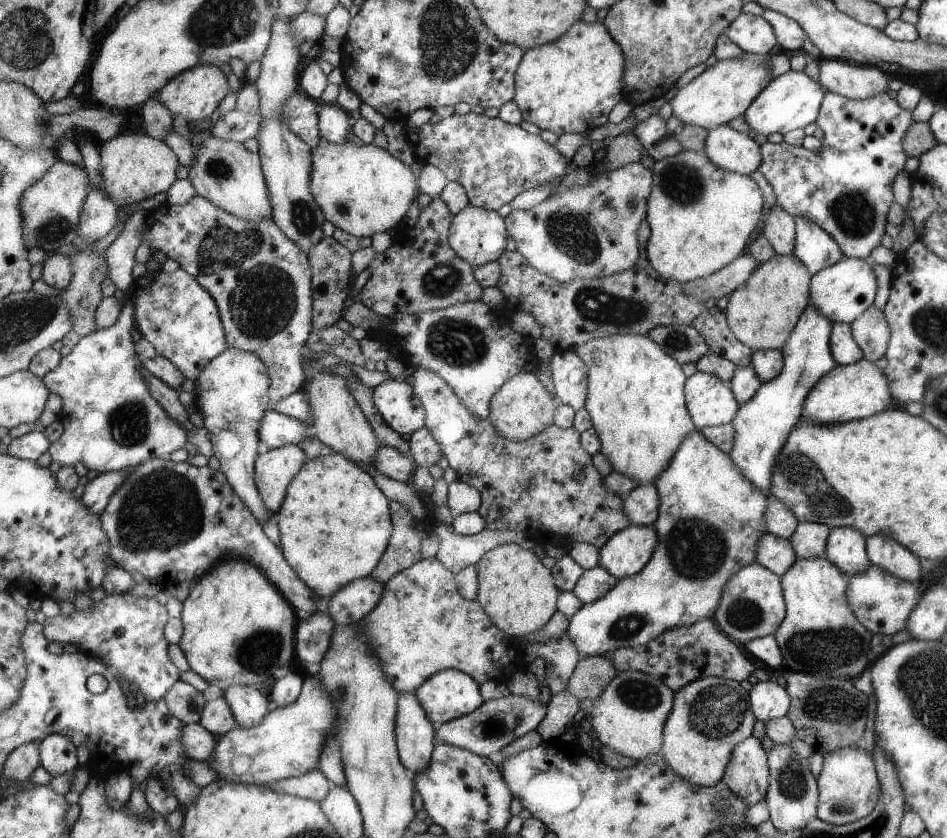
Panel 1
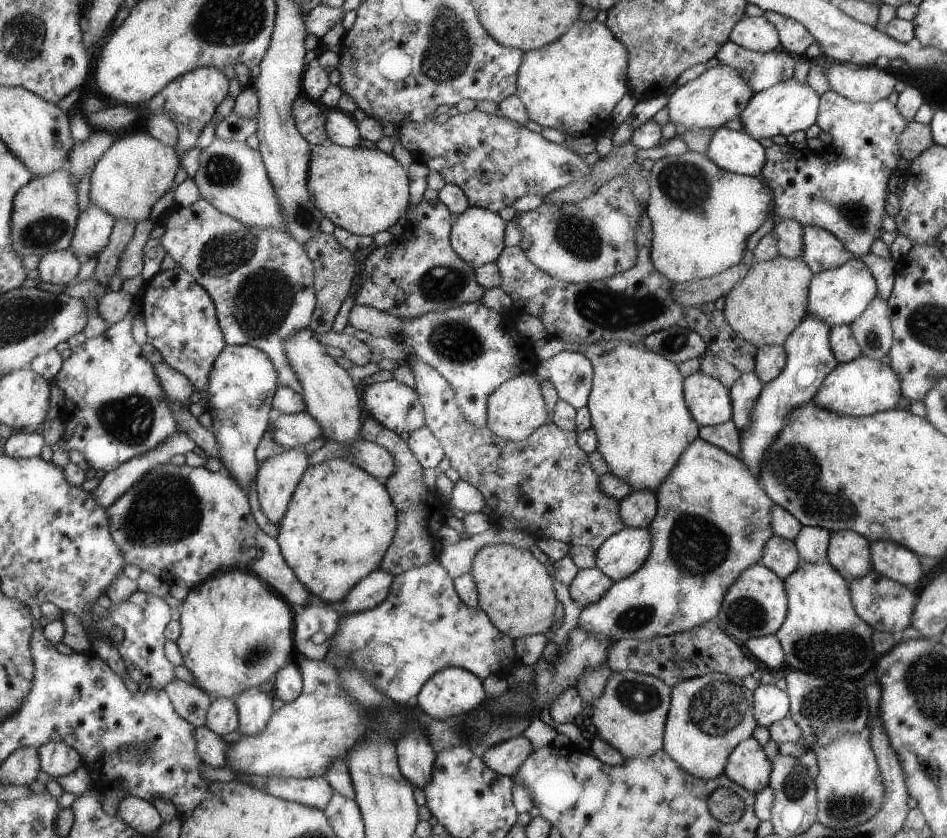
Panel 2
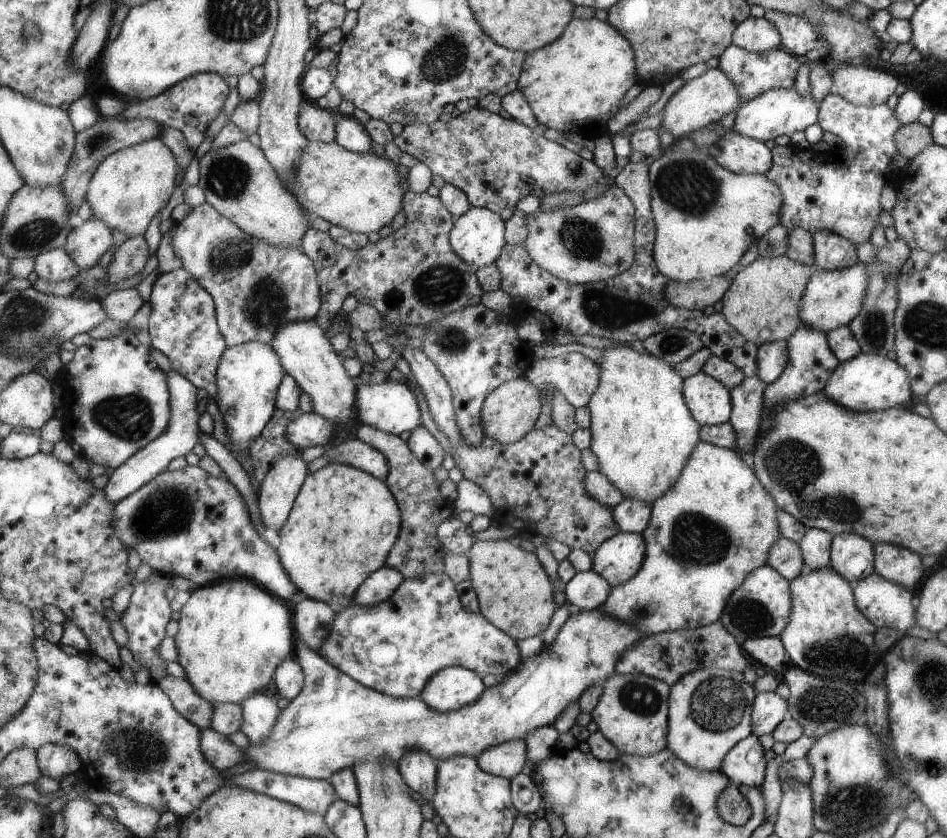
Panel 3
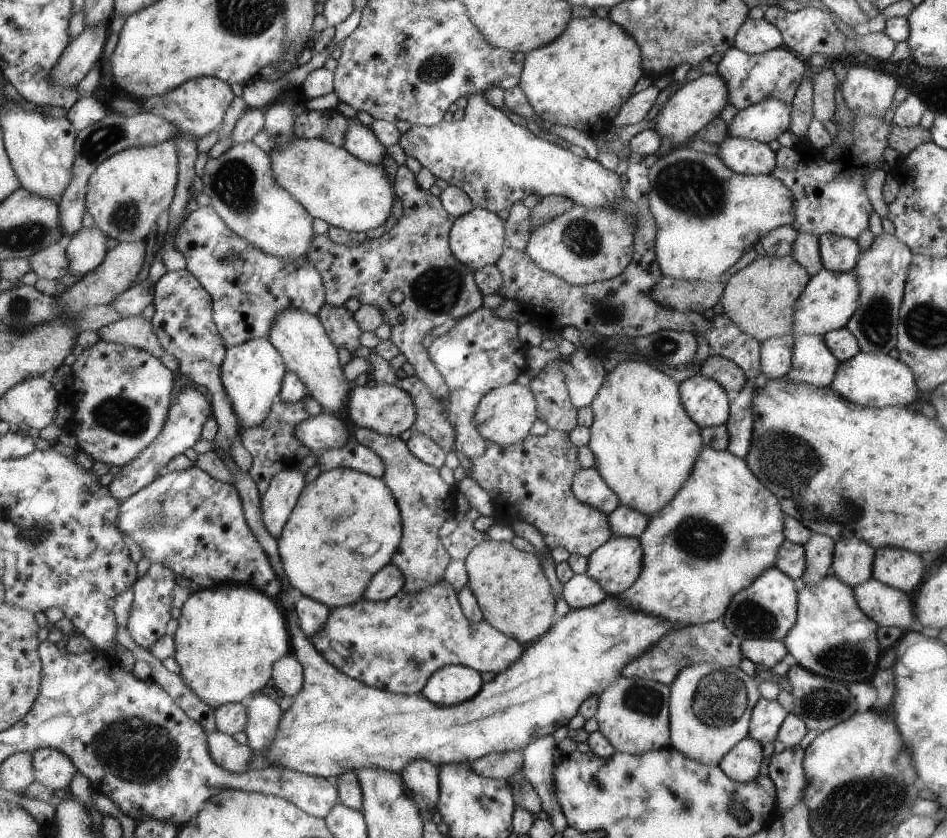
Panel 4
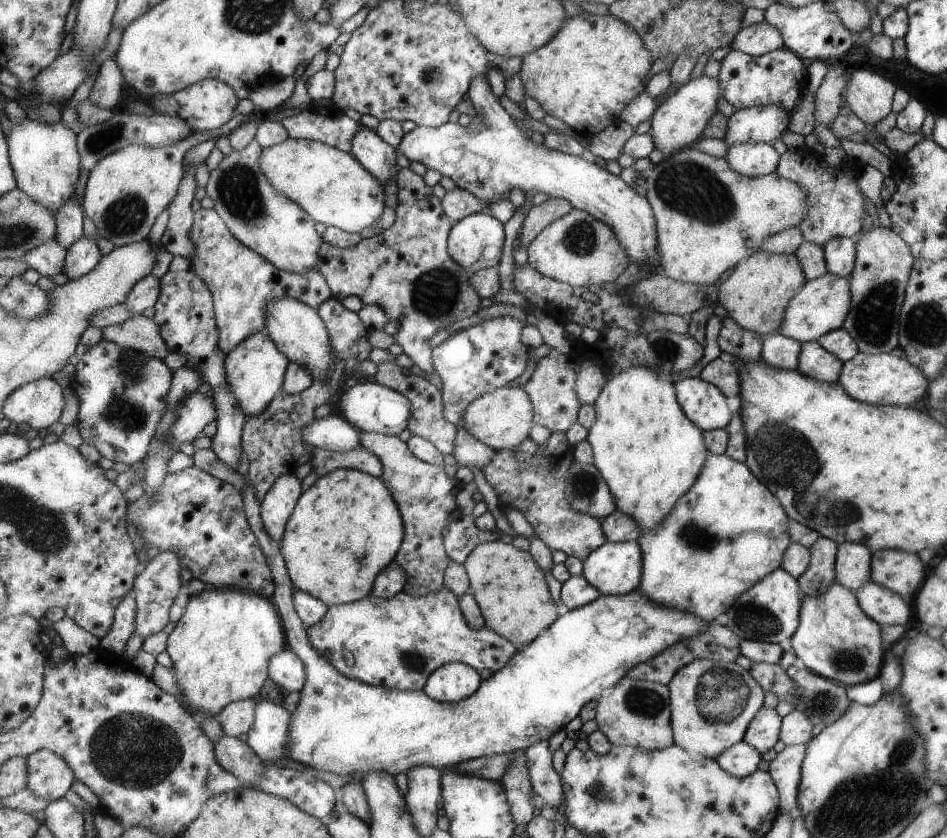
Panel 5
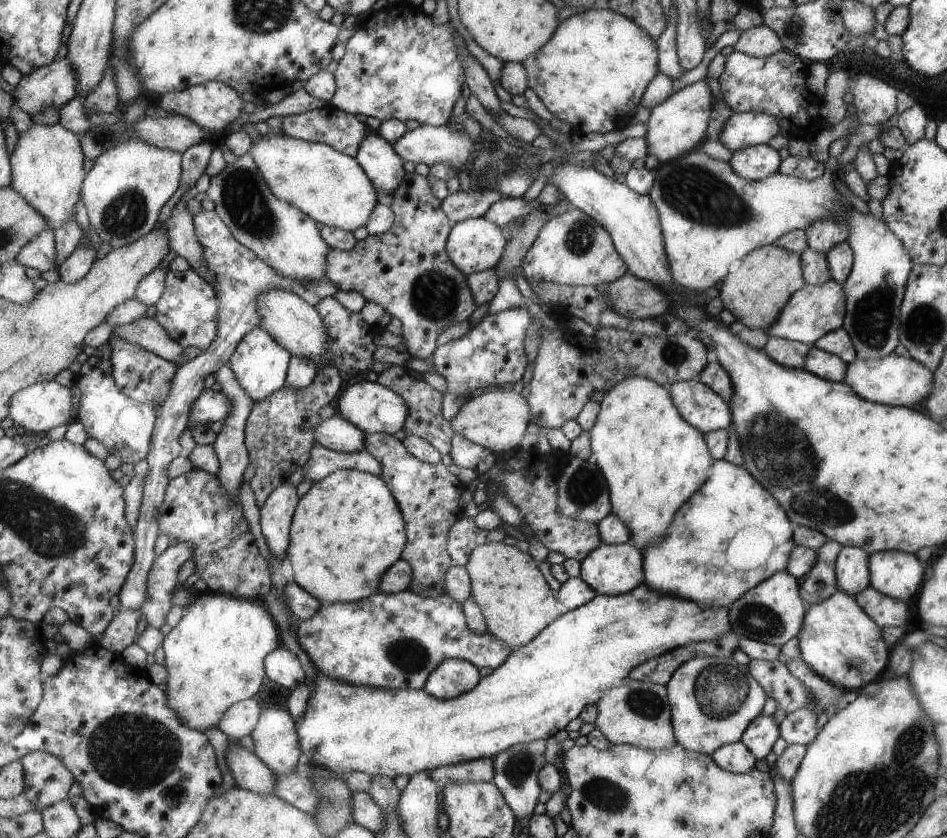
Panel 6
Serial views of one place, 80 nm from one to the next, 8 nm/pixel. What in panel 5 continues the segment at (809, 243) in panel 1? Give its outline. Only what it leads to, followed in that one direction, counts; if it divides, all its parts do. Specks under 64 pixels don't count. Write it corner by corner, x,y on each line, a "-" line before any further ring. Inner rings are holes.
833,237
822,246
822,250
827,263
827,273
847,277
852,272
856,254
854,238

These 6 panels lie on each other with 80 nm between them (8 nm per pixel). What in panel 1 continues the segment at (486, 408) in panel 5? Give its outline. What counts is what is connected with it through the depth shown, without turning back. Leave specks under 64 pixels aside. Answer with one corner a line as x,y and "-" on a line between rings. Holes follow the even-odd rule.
527,370
508,380
492,396
492,413
490,417
496,429
505,438
512,441
524,441
534,437
555,422
556,410
559,409
562,398
557,394
551,396
543,382
535,375
535,370

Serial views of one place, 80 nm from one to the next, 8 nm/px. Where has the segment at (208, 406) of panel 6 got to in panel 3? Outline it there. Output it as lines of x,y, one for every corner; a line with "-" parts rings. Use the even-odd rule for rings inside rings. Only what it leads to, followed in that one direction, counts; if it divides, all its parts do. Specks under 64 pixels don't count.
173,369
167,374
172,401
170,425
160,437
157,437
155,441
150,442
144,449
132,456
123,466
114,470
108,483
103,488
111,502
121,502
124,498
137,492
142,486
159,476
171,464
171,460
191,452
197,446
197,443
201,442
201,432
199,431
201,413
197,410
197,402
199,402
197,394
199,394
199,390
188,378

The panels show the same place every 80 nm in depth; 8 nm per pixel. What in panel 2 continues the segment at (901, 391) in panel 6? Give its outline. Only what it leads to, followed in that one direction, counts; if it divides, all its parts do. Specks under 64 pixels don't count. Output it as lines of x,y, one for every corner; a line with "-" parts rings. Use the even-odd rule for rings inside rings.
861,355
852,361
837,364
836,368
824,378
811,400
818,407
838,415
867,416
887,408
894,408
902,395
900,386
900,376
890,364
882,364
879,359
870,359

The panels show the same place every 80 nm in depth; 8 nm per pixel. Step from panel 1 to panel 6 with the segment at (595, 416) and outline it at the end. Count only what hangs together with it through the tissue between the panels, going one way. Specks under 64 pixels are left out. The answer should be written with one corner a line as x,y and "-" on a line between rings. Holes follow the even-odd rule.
633,375
627,377
623,382
613,387
606,393
606,397
601,403
602,407
598,416
597,424
590,430
592,436
593,460
602,470
610,486
610,495
612,500
612,509
619,518
625,521
625,524
632,531
633,542
641,549
645,550
649,545
658,545
668,533
672,522
680,508
708,481
711,474
711,468
716,458
711,454
705,435
697,427
694,427
681,414
679,407
674,403
670,387
663,386
644,376

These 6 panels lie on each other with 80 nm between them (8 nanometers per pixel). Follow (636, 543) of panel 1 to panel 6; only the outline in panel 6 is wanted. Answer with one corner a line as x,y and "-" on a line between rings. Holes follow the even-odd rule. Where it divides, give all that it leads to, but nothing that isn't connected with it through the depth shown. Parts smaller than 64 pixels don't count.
633,540
618,545
607,545
604,542
582,562
580,577
588,582
598,595
620,595
631,592
646,582
644,553

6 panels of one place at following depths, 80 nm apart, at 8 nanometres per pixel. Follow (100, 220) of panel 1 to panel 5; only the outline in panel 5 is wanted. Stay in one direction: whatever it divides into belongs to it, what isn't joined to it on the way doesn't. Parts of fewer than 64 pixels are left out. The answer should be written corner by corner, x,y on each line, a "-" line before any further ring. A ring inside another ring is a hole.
83,236
69,248
64,270
69,280
85,276
88,272
91,272
91,270
99,264
101,258
104,257
103,254
101,254
99,244
97,244
97,239
97,236
94,240

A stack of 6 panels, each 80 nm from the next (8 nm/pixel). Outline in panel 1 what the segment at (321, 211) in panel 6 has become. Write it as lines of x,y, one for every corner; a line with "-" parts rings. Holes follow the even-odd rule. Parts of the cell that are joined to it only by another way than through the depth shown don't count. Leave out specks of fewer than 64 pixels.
324,142
313,149
312,155
314,160
314,165
312,166
312,191
318,205
324,210
326,220
330,221
337,229
342,228
345,232
348,232
353,236
371,238
373,234
387,232
387,230
391,230
391,228
398,229
405,219
405,214
409,212
409,208
413,206
413,202
417,200
417,196
421,193
421,190
419,190
419,177
416,175
416,171
412,169
412,166
403,164
401,160
397,160
397,158
395,158
391,152
388,152
387,149
373,146
373,144
365,143
362,146
356,146
353,143
339,144

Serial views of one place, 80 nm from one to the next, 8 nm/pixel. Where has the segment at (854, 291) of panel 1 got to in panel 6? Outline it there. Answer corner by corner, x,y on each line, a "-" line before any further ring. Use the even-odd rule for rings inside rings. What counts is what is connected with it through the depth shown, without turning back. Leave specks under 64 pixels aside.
835,280
824,282
823,285
805,283
792,294
787,304
780,310
779,316
775,317
772,325
764,331
768,337
777,337
811,346
819,337
823,337
825,333
844,324
844,304
844,289
841,283

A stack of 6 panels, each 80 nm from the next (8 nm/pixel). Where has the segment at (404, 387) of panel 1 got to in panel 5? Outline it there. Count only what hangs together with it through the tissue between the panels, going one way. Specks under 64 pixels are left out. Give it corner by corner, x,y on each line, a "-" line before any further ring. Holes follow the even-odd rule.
361,381
348,391
345,391
340,398
339,411
351,423
357,426
360,431
370,433
381,433
384,435
398,435
408,428
412,420
412,402
400,392
388,386
374,382

